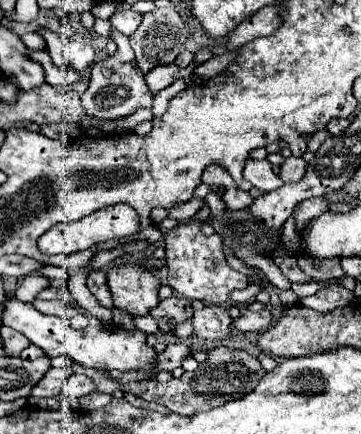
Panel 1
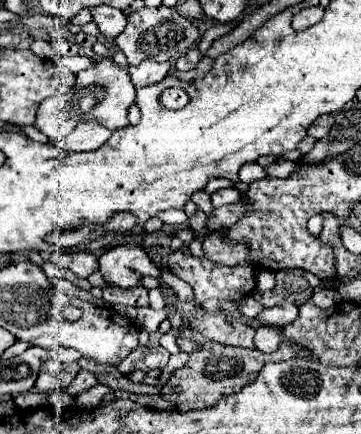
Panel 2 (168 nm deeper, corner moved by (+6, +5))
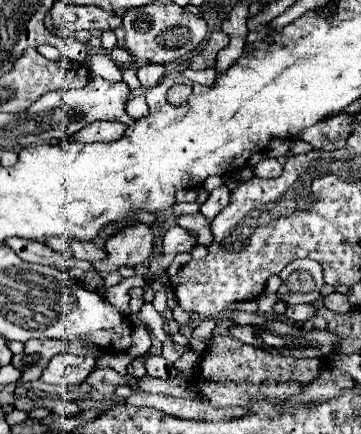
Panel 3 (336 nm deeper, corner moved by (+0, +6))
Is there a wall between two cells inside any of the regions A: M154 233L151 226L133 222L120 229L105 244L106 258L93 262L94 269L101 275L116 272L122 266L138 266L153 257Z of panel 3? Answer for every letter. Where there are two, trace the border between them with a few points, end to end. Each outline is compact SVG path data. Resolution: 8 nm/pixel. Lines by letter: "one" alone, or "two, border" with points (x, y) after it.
A: one

